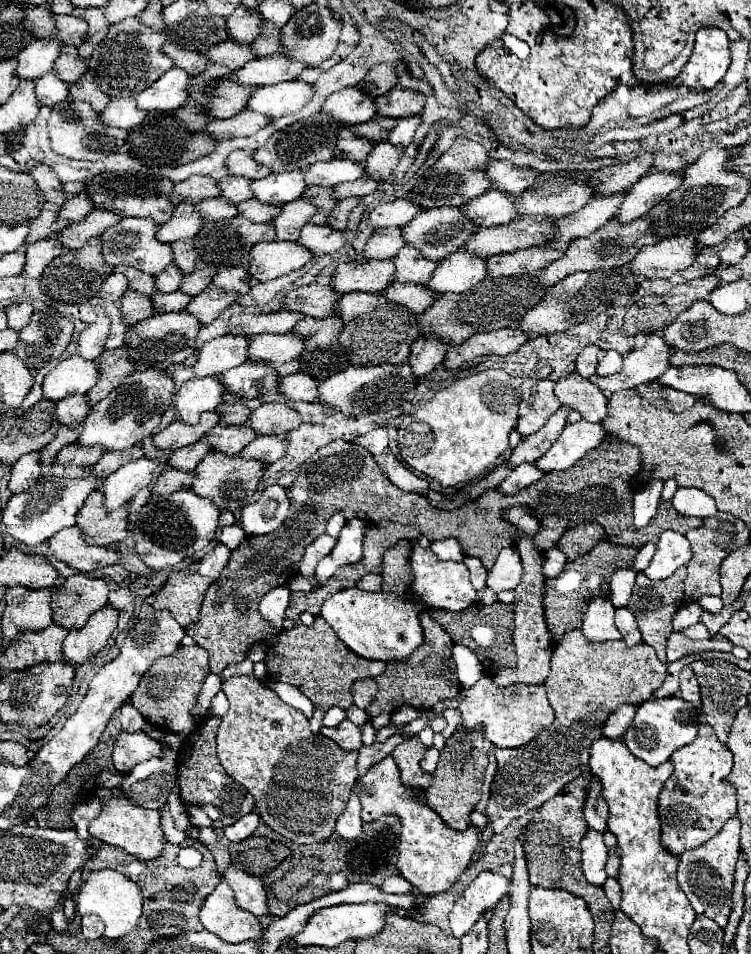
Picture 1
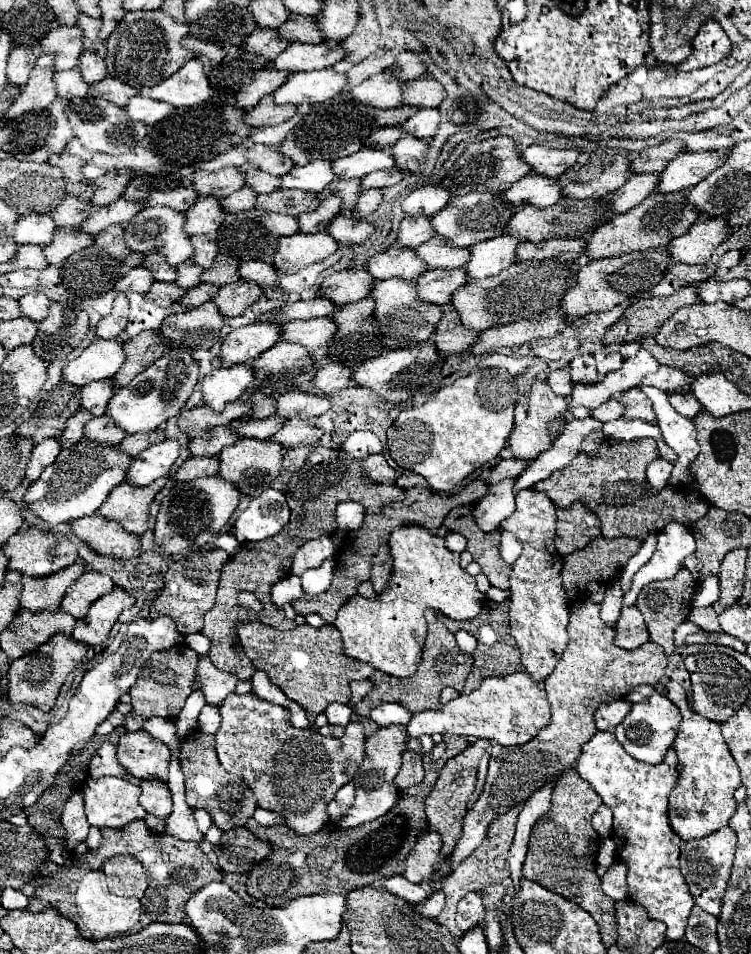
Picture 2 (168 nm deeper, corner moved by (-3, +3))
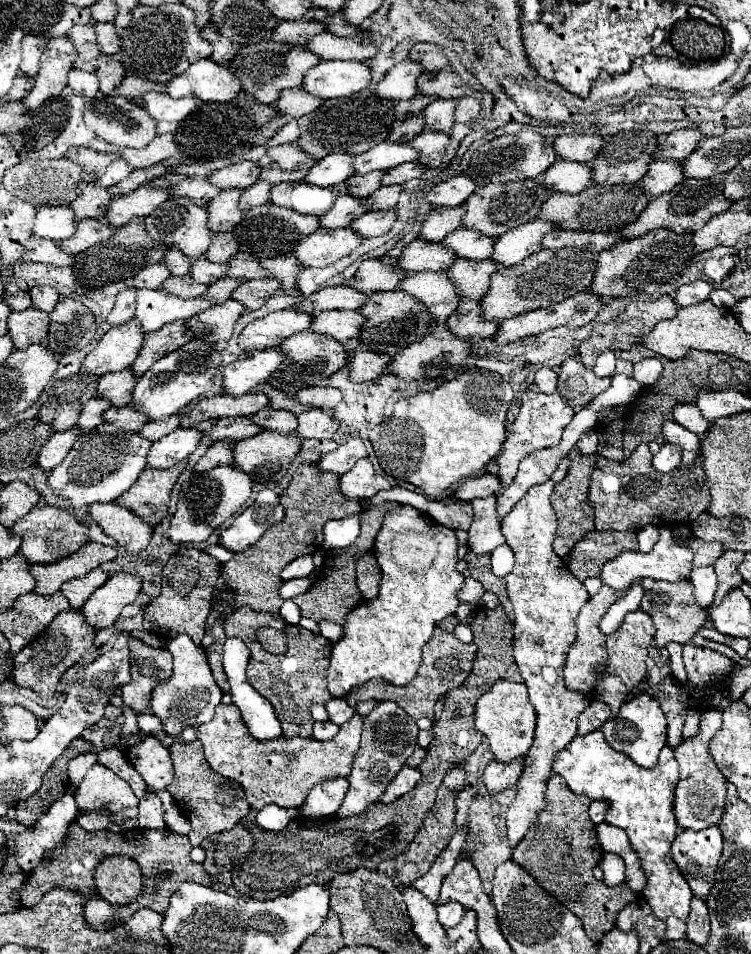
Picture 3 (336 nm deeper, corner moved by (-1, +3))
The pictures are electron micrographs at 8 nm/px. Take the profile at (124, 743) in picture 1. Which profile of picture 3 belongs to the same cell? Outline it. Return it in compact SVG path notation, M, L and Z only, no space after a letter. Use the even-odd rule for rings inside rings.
M146 736L144 742L140 742L140 746L132 746L124 754L150 790L162 790L172 782L174 770L170 750L162 746L158 738Z

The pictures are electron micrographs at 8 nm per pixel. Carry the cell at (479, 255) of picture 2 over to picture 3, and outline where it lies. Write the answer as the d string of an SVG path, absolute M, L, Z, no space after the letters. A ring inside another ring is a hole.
M534 218L532 222L526 222L516 230L508 230L508 234L496 238L492 260L498 262L500 266L512 266L522 262L524 258L542 248L542 238L550 230L554 230L552 222L540 218Z

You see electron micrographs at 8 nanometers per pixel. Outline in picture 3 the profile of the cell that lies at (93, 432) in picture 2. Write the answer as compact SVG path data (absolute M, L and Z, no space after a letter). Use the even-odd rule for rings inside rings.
M122 406L122 408L110 408L104 412L104 420L120 426L126 432L140 432L140 426L148 422L140 410L132 410L132 406Z

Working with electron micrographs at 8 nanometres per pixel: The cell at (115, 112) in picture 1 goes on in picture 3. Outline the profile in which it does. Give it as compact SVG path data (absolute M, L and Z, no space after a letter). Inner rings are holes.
M148 92L144 94L144 108L148 110L148 114L156 120L184 120L188 114L192 114L192 110L198 110L204 102L200 102L198 98L172 98L164 92Z

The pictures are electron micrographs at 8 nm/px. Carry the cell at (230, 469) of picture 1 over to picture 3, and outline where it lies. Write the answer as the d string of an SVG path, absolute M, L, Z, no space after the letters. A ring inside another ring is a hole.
M264 430L248 440L240 440L234 446L234 464L252 476L252 482L266 484L280 480L296 454L302 448L302 440L294 434L280 434Z

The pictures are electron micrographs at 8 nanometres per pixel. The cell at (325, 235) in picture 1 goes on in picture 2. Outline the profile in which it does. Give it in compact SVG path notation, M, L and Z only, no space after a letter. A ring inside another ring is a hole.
M348 214L336 216L330 228L326 228L326 234L334 236L336 242L340 244L362 244L372 232L374 232L374 224L366 220L356 220Z

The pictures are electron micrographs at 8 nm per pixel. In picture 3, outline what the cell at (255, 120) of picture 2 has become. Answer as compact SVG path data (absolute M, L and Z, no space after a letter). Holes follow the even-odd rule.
M292 88L292 90L282 92L276 106L278 106L280 114L284 114L288 120L296 120L296 118L306 116L306 114L314 112L316 108L320 108L322 98L316 98L308 92L304 92L302 88Z

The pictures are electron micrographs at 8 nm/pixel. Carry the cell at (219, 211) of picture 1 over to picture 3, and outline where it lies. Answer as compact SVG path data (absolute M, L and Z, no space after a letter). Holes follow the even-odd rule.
M258 180L254 186L242 190L240 208L242 208L242 210L248 210L248 208L254 208L254 206L258 206L258 204L270 202L270 190L272 190L272 186L274 186L274 184L270 184L270 182Z

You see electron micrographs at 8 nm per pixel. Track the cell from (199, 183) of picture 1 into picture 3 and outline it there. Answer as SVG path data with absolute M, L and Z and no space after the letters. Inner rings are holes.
M240 162L212 174L210 182L222 190L228 190L228 188L248 188L256 184L258 178L260 178L260 166L256 166L256 162Z

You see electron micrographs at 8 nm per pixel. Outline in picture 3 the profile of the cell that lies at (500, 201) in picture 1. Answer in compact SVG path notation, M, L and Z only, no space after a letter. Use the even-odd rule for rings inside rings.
M558 160L544 172L544 186L552 192L578 194L592 184L592 166L588 162Z

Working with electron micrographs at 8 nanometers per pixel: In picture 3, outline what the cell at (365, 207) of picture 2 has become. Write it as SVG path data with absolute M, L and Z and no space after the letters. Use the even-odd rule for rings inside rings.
M392 184L392 186L382 186L378 188L370 198L366 198L366 206L370 210L386 210L394 208L398 204L398 198L402 194L404 186L402 184Z

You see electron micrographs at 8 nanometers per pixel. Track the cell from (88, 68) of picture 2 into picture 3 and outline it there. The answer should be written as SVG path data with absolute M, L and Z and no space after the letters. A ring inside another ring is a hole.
M100 56L96 76L100 80L100 90L104 94L112 94L124 80L126 70L124 70L124 64L118 62L114 56Z

